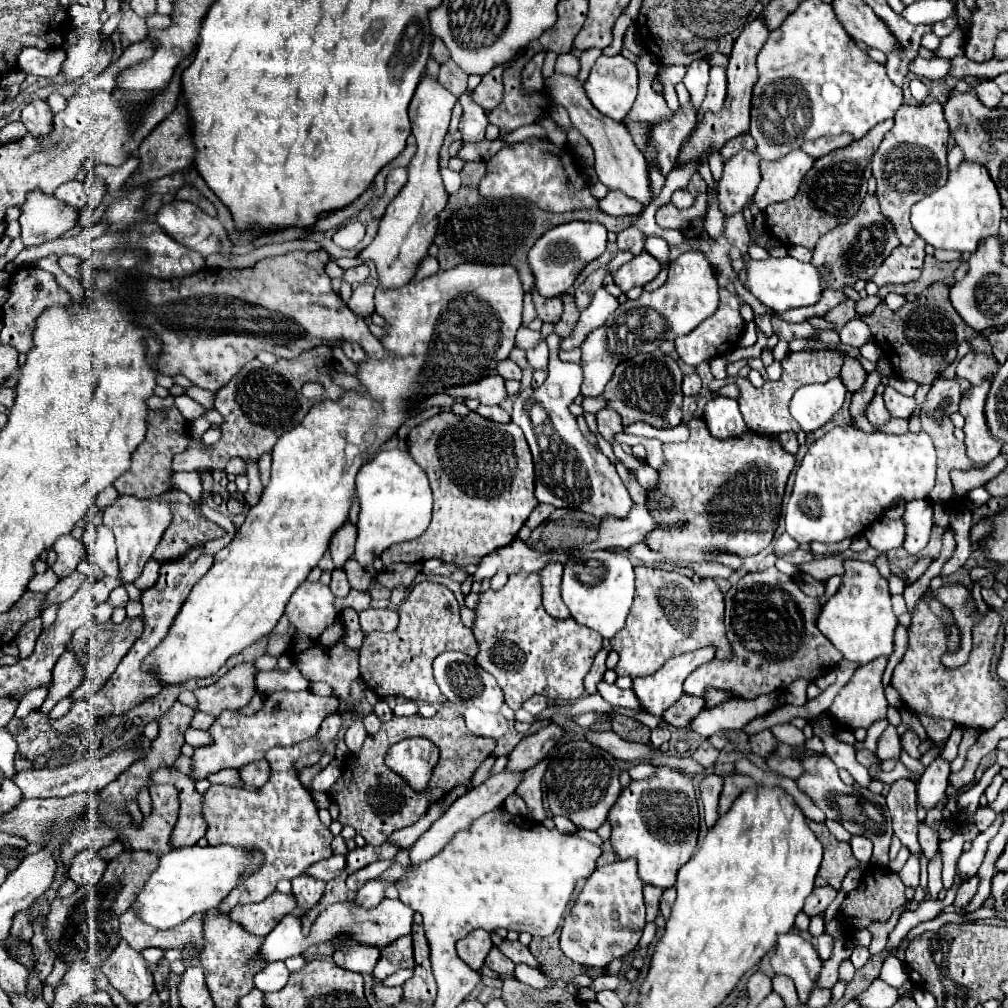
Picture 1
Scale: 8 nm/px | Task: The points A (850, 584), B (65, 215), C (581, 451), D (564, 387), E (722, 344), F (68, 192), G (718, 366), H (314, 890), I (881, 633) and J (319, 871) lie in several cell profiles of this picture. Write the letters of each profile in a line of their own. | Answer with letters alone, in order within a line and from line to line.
A I
B
C D
E
F
G
H
J

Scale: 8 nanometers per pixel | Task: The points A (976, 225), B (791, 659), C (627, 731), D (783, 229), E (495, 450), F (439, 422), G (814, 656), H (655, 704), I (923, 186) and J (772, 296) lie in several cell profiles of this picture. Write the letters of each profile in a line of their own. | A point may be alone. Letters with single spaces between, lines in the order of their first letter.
A
B G
C
D
E F
H
I
J

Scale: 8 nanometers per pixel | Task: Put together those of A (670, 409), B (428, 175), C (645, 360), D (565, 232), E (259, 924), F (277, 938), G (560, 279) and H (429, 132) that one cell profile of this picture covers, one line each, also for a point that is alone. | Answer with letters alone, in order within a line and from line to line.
A C
B H
D G
E
F

